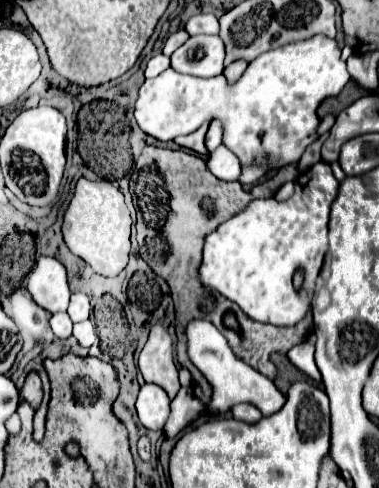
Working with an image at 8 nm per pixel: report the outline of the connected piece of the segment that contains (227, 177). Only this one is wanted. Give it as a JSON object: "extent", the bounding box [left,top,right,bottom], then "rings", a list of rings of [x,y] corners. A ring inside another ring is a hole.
{"extent":[206,145,242,181],"rings":[[[220,145],[214,153],[210,153],[206,165],[208,165],[210,173],[222,181],[238,181],[242,175],[242,167],[240,167],[238,157],[230,149],[226,149],[224,145]]]}

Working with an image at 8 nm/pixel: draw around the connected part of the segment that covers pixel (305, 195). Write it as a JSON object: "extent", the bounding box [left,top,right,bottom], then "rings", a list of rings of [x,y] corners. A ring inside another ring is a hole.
{"extent":[200,161,340,327],"rings":[[[320,161],[296,179],[296,193],[288,201],[276,201],[276,199],[250,201],[244,211],[230,217],[214,233],[206,237],[204,261],[200,267],[202,285],[220,291],[254,321],[280,325],[280,327],[292,327],[298,321],[302,321],[312,311],[316,279],[322,269],[324,253],[328,249],[330,205],[338,195],[338,187],[340,183],[336,181],[330,165]],[[298,269],[304,271],[304,283],[300,291],[292,283],[292,277]]]}

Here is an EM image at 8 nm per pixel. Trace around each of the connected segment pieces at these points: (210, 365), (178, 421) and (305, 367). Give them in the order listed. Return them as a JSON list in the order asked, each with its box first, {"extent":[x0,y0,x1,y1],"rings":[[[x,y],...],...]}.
[{"extent":[186,319,286,415],"rings":[[[204,319],[190,321],[186,325],[186,337],[188,337],[190,361],[204,373],[204,377],[210,381],[214,389],[212,401],[208,405],[210,411],[216,409],[218,413],[228,413],[238,403],[252,403],[262,411],[262,415],[272,415],[283,407],[286,397],[276,389],[276,385],[268,377],[254,371],[244,361],[240,361],[230,351],[230,345],[226,343],[224,335],[210,321],[204,321]]]},{"extent":[164,387,202,439],"rings":[[[181,387],[171,401],[170,417],[164,425],[164,433],[168,439],[176,437],[184,427],[188,427],[192,421],[198,419],[198,413],[202,413],[202,403],[189,391],[192,392],[190,387]]]},{"extent":[288,341,320,381],"rings":[[[304,341],[304,343],[296,345],[296,347],[292,347],[292,349],[288,351],[288,357],[290,357],[290,361],[292,361],[302,373],[306,373],[306,375],[308,375],[310,379],[314,379],[314,381],[320,381],[320,371],[318,371],[318,367],[316,367],[316,363],[314,363],[314,345],[312,345],[312,343]]]}]

